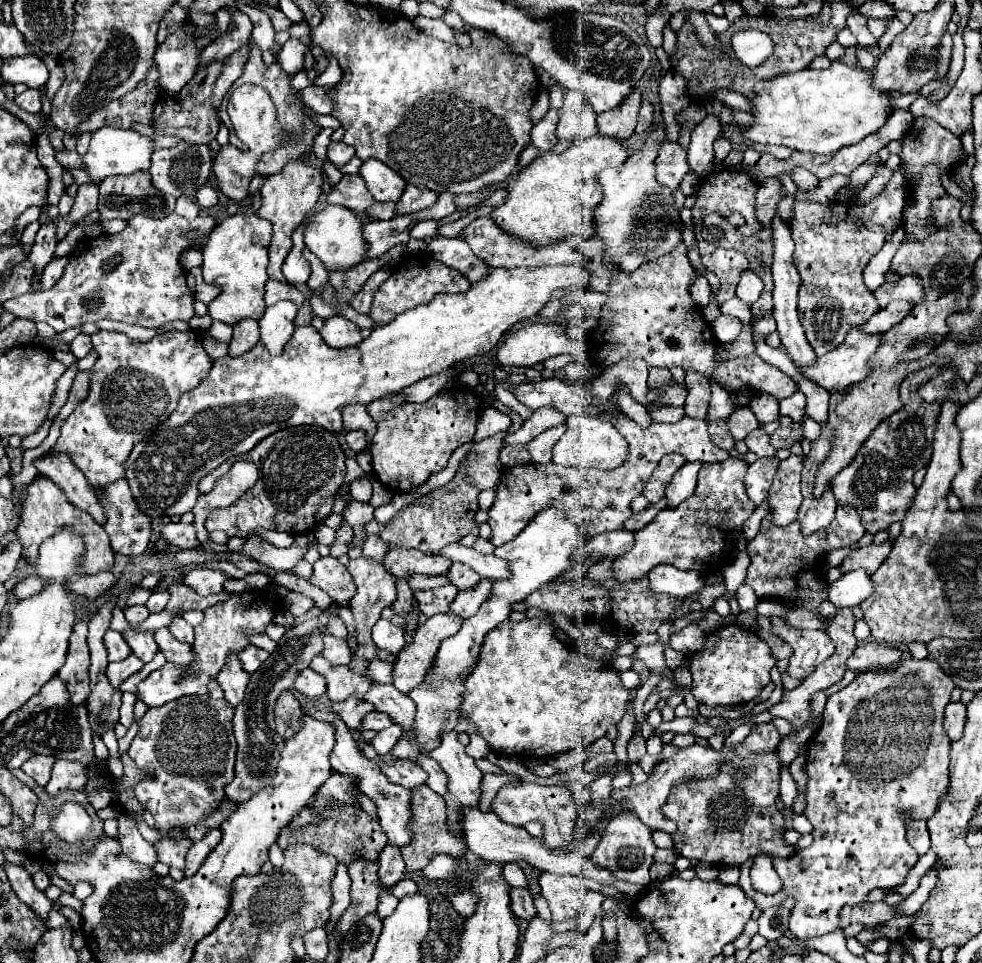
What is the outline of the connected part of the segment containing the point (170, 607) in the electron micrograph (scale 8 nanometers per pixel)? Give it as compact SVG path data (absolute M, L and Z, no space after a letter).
M182 581L178 583L172 583L168 587L168 593L170 593L170 601L166 605L166 611L172 615L172 617L182 617L184 611L190 611L190 609L206 609L206 607L212 607L216 605L218 601L222 601L224 593L220 595L210 595L210 597L202 597L198 593L194 593L194 589L190 589L188 585L180 585Z

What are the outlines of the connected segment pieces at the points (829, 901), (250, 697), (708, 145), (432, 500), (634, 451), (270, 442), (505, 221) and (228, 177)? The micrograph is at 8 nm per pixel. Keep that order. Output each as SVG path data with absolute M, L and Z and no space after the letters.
M910 657L910 661L890 673L858 673L848 687L828 697L822 725L806 745L808 783L804 787L804 815L814 825L812 845L798 851L798 857L774 857L774 869L782 877L784 887L770 897L760 895L753 888L750 881L752 861L746 861L740 867L738 884L748 897L754 899L760 911L780 907L788 897L794 899L790 911L790 931L794 937L810 939L838 931L842 929L840 909L844 905L862 905L868 901L872 889L894 889L906 881L910 869L918 861L918 853L906 839L906 827L910 821L928 821L938 809L938 797L950 793L950 739L944 733L942 721L952 689L954 683L942 673L936 661Z
M332 603L328 609L322 609L322 613L318 617L312 617L312 619L292 627L278 641L276 651L270 653L270 657L262 665L262 669L258 669L256 673L250 675L250 683L246 687L246 697L236 707L236 715L232 719L234 735L236 735L236 741L238 741L238 755L236 755L236 777L226 787L226 797L230 801L234 801L234 803L248 801L258 789L268 785L270 779L274 777L274 769L276 769L280 751L284 747L284 739L276 733L276 725L274 725L274 713L272 713L274 701L282 691L292 689L294 677L302 669L306 669L316 655L322 653L324 637L328 635L328 629L326 629L328 617L338 615L340 607L344 607L344 605Z
M706 115L692 131L692 141L688 147L688 161L692 173L698 177L706 177L710 173L710 165L714 161L714 139L722 131L718 119L714 115Z
M460 463L458 473L444 487L420 497L412 505L400 509L394 519L382 529L382 537L390 541L390 547L414 547L422 553L440 553L446 545L460 541L474 527L474 515L478 511L478 489L464 481L464 469Z
M616 413L612 423L628 441L628 459L612 471L580 471L580 469L562 469L556 463L544 465L514 465L504 467L498 485L494 487L496 499L488 509L488 525L492 529L490 543L494 547L510 543L528 523L530 519L542 511L544 507L558 507L570 519L584 521L586 541L598 533L614 531L624 525L624 521L632 515L630 501L642 493L646 479L652 475L654 467L666 453L680 453L686 461L700 461L700 463L718 463L730 457L728 451L720 449L708 437L708 425L700 419L682 417L678 423L658 423L652 421L650 427L642 429L636 421L628 421L626 413Z
M314 425L282 429L262 439L244 459L258 465L258 481L234 505L214 509L206 517L208 533L224 531L228 537L248 537L250 531L264 527L300 535L314 531L332 513L334 495L344 481L346 465L344 451L328 429Z
M600 133L588 139L572 141L562 153L546 153L536 157L516 179L508 185L508 197L502 207L492 213L498 225L536 245L564 239L568 235L594 237L596 207L602 203L604 193L598 189L598 173L606 167L620 167L630 157L630 145L616 137L602 137Z
M231 144L220 149L214 159L214 175L218 179L218 189L240 201L248 195L248 183L254 177L258 157L252 151L242 152Z

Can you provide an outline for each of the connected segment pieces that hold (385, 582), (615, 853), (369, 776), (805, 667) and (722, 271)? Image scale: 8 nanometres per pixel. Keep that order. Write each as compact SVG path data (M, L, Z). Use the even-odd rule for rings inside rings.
M358 557L358 559L350 559L348 563L348 571L358 587L356 595L350 599L350 609L354 613L354 621L356 621L356 629L358 629L358 649L356 649L356 661L352 663L354 671L358 673L364 673L364 667L368 661L374 659L376 655L376 649L374 649L374 643L370 639L370 631L374 627L374 623L380 619L380 613L384 607L392 607L392 603L396 601L396 577L390 575L386 571L386 567L382 565L382 561L372 561L370 557Z
M622 811L620 815L612 817L610 823L604 829L604 835L598 843L598 847L592 853L592 861L600 867L608 867L618 879L636 883L640 887L650 887L654 881L648 873L652 861L654 861L654 853L656 853L656 845L652 841L652 829L642 825L642 821L638 821L636 813L630 811Z
M306 705L306 711L316 717L316 719L322 719L322 721L330 721L336 725L336 747L332 749L332 755L330 755L330 765L332 769L336 769L338 773L342 775L350 775L356 783L356 787L366 795L370 797L376 807L378 807L378 817L380 817L380 825L388 837L388 845L396 845L396 847L404 847L406 843L410 843L410 833L406 831L406 823L410 821L410 791L400 787L400 785L392 785L378 769L378 765L372 761L372 759L366 759L366 755L360 753L358 745L354 743L352 739L352 733L346 729L344 721L340 721L338 715L330 713L330 711L318 711L318 709L312 709L310 705Z
M770 617L772 633L792 647L792 657L788 663L788 673L796 679L810 675L828 655L834 653L834 641L826 631L806 631L794 629L782 617Z
M700 241L700 257L702 257L702 263L712 273L716 273L716 277L722 283L722 289L718 289L716 293L716 303L720 305L732 299L738 285L738 277L742 277L742 273L748 269L748 259L738 251L706 245L706 241Z

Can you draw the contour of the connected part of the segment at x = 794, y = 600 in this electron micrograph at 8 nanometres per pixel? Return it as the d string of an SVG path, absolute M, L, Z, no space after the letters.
M838 505L834 521L826 529L820 529L818 533L812 535L802 535L798 521L786 527L778 527L772 523L772 515L766 515L762 519L758 535L748 543L748 553L752 563L748 567L746 585L750 585L760 599L786 601L820 615L818 607L826 599L826 589L828 589L828 581L822 571L824 553L854 545L862 539L864 533L866 531L862 527L858 509L846 505Z

